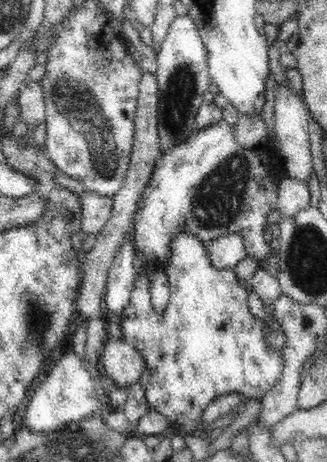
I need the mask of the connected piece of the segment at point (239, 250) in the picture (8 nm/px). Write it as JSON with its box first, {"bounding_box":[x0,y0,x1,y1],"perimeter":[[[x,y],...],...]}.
{"bounding_box":[205,234,247,268],"perimeter":[[[228,234],[210,240],[205,244],[211,264],[218,268],[233,268],[247,255],[241,235]]]}

